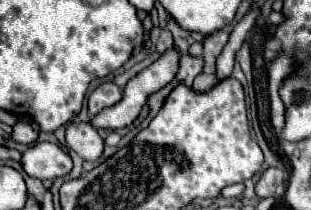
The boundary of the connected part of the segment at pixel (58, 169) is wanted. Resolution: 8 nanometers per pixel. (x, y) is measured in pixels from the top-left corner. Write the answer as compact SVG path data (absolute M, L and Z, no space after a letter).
M36 143L22 151L22 169L26 175L44 179L64 177L72 169L72 159L54 143Z

